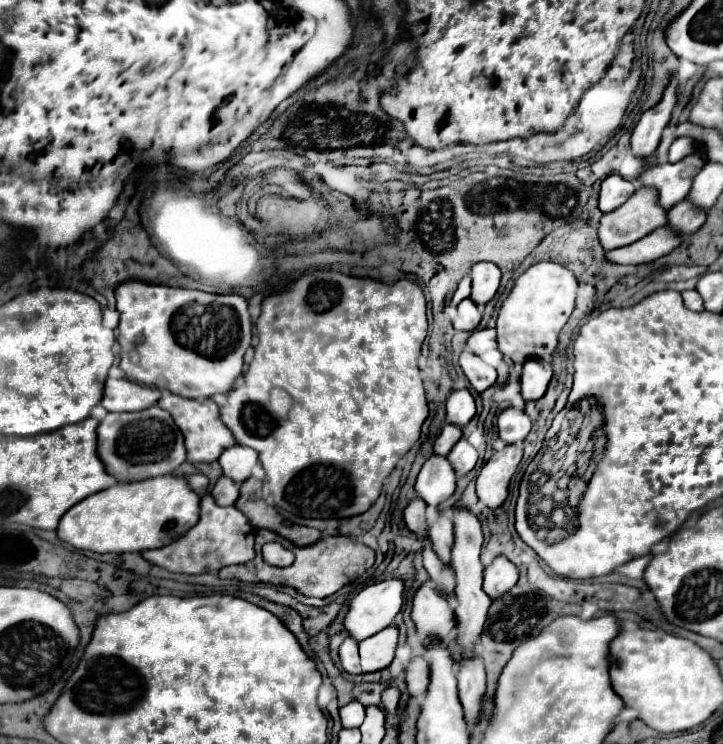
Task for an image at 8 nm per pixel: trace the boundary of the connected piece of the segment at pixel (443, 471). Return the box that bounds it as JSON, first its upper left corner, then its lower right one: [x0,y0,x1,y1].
[415,454,455,506]

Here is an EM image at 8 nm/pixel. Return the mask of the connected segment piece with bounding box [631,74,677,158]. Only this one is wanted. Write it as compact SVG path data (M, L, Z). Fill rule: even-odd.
M677 74L671 76L659 104L655 104L647 112L643 112L641 120L633 128L633 136L631 136L633 156L645 158L655 152L655 148L661 140L661 132L671 120L671 112L673 112L675 104L677 104Z

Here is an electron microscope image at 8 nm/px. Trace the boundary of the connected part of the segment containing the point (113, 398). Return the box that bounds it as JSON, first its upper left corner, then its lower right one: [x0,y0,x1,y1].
[101,378,159,412]

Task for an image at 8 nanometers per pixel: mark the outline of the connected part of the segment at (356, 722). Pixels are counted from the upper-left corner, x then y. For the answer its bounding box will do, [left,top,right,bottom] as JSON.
[339,702,365,728]

